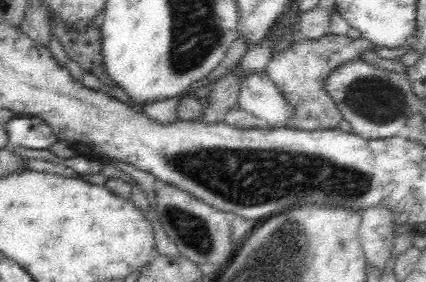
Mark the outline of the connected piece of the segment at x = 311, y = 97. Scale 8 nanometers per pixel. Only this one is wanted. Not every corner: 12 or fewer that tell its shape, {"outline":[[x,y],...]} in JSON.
{"outline":[[327,34],[299,39],[265,73],[295,107],[286,126],[336,128],[323,83],[374,45]]}

